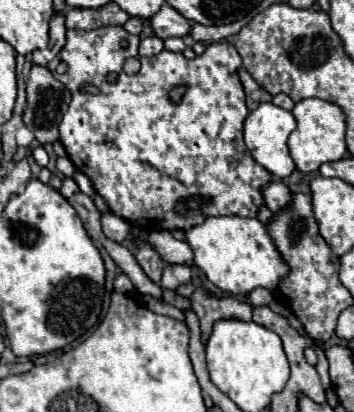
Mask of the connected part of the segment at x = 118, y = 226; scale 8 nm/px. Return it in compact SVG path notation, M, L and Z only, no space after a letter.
M102 213L102 231L108 239L122 243L132 233L132 225L114 213Z

